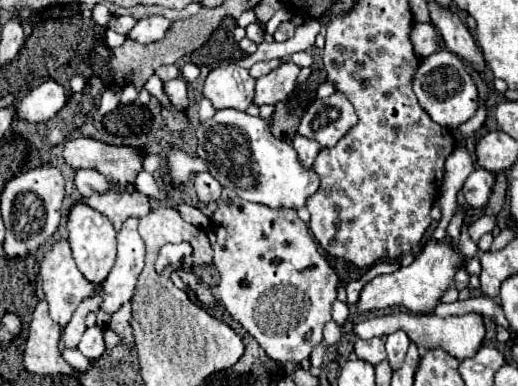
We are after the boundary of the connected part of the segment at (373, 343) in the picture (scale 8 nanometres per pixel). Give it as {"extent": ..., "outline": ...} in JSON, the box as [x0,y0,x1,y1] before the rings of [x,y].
{"extent":[355,337,385,365],"outline":[[[373,337],[369,341],[357,339],[355,341],[355,353],[357,353],[359,359],[363,359],[371,365],[377,365],[377,363],[385,361],[385,343],[379,337]]]}

